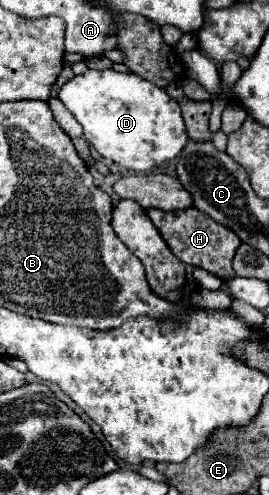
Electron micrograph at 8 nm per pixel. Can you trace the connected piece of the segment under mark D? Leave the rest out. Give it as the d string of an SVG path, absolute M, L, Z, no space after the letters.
M88 69L84 75L76 75L72 81L68 81L60 89L58 97L66 105L66 109L76 117L76 121L84 127L84 139L90 143L90 147L94 147L102 157L108 157L126 169L148 171L166 161L172 161L188 141L178 101L172 99L164 89L142 79L140 75L118 73L114 69Z

